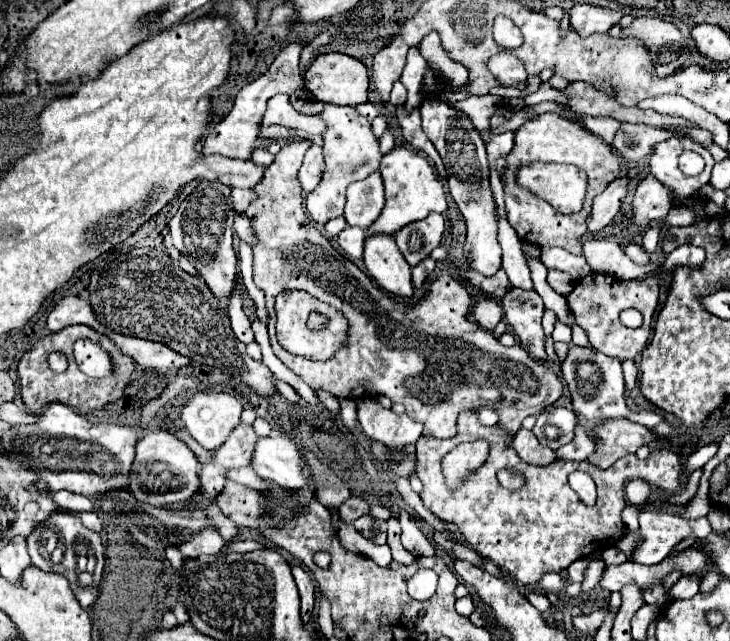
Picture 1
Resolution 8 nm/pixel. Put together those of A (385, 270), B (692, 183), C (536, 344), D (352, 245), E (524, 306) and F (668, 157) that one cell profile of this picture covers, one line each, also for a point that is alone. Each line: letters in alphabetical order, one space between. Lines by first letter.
A
B F
C E
D

